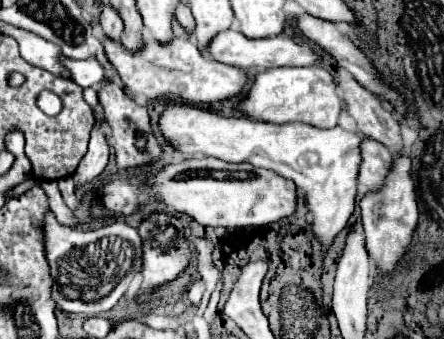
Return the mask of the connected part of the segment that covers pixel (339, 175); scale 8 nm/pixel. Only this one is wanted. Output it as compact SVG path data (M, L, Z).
M173 105L167 107L165 113L159 119L161 133L173 143L175 151L179 151L183 157L203 153L209 157L217 157L229 163L251 163L255 167L271 169L285 179L295 181L295 185L305 191L307 197L307 209L313 213L313 233L319 239L321 245L329 247L333 237L347 225L353 209L355 209L355 197L357 197L357 175L359 175L359 147L363 141L363 135L357 131L347 131L341 125L333 129L321 129L311 127L309 123L267 123L267 121L255 121L245 117L225 117L207 109L191 107L191 105Z

